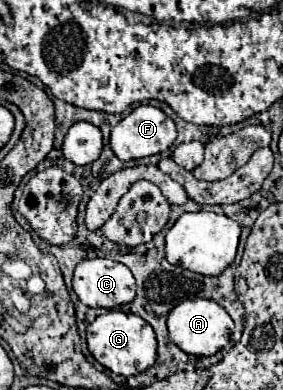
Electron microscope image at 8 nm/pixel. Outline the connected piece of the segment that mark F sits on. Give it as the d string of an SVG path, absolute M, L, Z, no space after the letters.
M140 105L136 109L130 111L130 115L126 115L114 129L110 135L110 145L112 151L116 153L118 159L122 161L134 161L134 159L142 159L148 155L156 155L162 153L166 149L170 149L170 145L176 139L176 125L170 117L166 117L166 113L154 105Z

